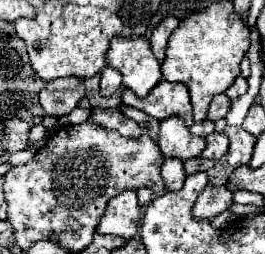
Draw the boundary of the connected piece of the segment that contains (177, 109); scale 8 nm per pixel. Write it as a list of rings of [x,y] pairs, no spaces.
[[[162,80],[146,98],[136,98],[132,90],[124,90],[122,102],[126,106],[134,106],[156,120],[166,120],[170,116],[180,116],[188,126],[192,126],[192,106],[188,88],[180,82],[172,84]]]

